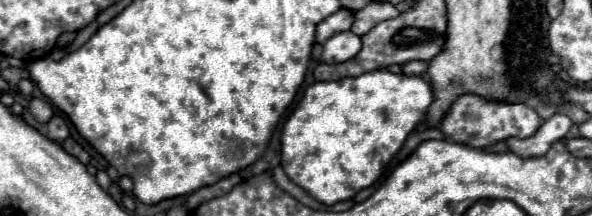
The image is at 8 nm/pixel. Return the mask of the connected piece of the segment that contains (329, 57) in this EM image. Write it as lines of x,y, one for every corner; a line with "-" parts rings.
342,31
342,33
332,35
324,43
322,61
324,63
342,63
342,61
348,61
348,59
356,57
360,49
362,49
360,37
354,35
352,31

